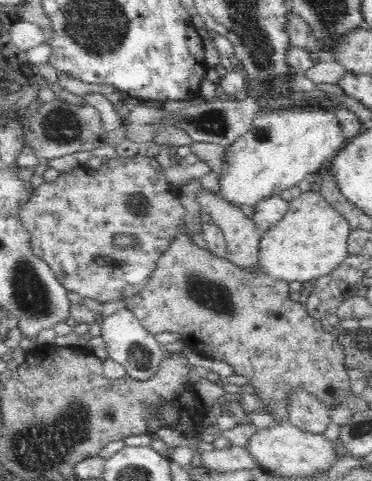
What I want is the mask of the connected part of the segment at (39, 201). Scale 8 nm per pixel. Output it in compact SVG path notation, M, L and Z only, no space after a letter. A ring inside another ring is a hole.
M118 156L109 158L97 169L78 167L68 173L60 172L55 181L44 182L33 189L19 209L20 223L28 232L32 254L48 265L67 291L75 291L80 297L104 304L122 302L122 299L141 293L172 241L184 233L187 210L180 201L180 188L168 181L164 171L160 163L150 156ZM116 235L128 235L134 245L119 247L115 243Z

